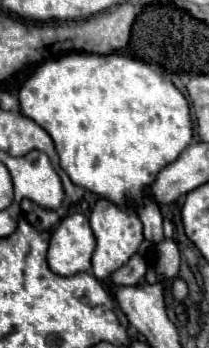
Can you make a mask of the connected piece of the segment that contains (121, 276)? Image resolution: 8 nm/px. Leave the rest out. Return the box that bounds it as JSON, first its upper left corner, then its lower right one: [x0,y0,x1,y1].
[110,255,148,287]

